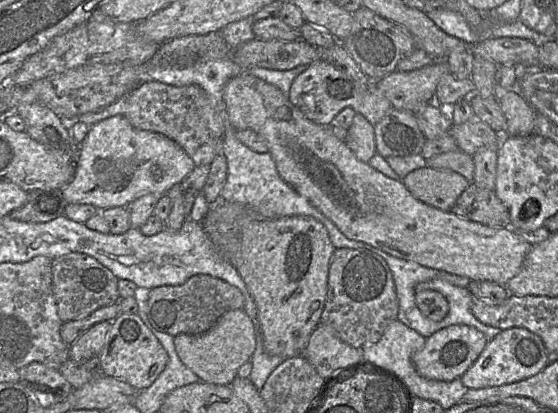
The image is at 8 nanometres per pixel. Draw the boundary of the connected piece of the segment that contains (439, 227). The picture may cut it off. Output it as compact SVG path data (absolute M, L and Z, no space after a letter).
M241 72L239 75L230 79L223 89L223 100L227 112L228 120L231 125L240 130L253 130L259 134L268 145L268 152L270 153L276 169L280 177L290 185L297 193L306 198L314 207L316 207L323 215L331 220L336 227L348 239L364 242L370 244L382 251L407 261L413 261L421 266L446 271L448 273L467 277L471 281L492 281L499 285L505 286L506 283L519 272L525 257L529 253L532 245L520 237L512 228L504 227L490 227L478 222L470 221L459 217L451 211L442 211L431 205L428 205L416 199L405 187L401 179L394 180L378 170L371 167L368 163L362 162L356 158L354 153L348 148L344 140L338 139L327 125L320 125L309 120L305 114L296 106L294 106L285 96L281 90L272 84L269 84L261 79L254 77L247 72Z

